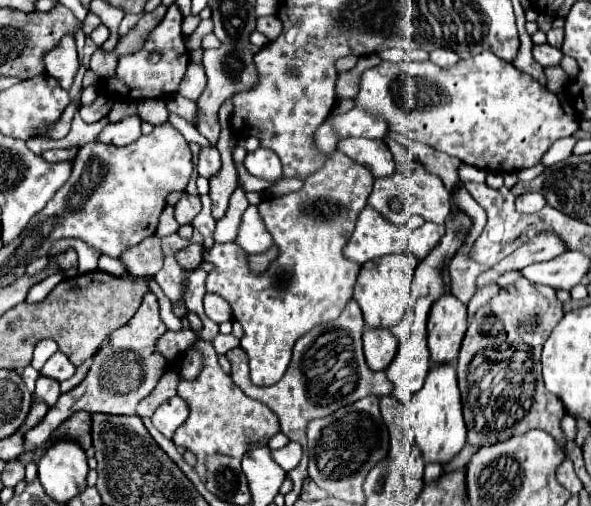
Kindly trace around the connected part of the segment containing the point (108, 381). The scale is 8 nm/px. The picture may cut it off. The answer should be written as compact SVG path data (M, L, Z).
M147 292L143 296L141 308L129 320L129 324L113 330L109 334L109 338L105 340L105 344L97 350L85 380L77 388L61 394L57 404L53 408L49 408L47 416L41 420L41 424L23 432L23 446L25 446L23 452L33 452L33 450L45 446L49 442L53 430L57 430L57 426L61 426L61 422L65 422L71 414L75 414L79 410L113 414L113 416L135 414L135 406L147 394L151 394L151 390L159 382L161 374L165 372L165 358L161 358L161 354L157 354L157 348L155 348L157 338L161 338L161 334L165 334L165 332L167 332L167 326L163 324L161 316L159 316L159 300L153 292Z

